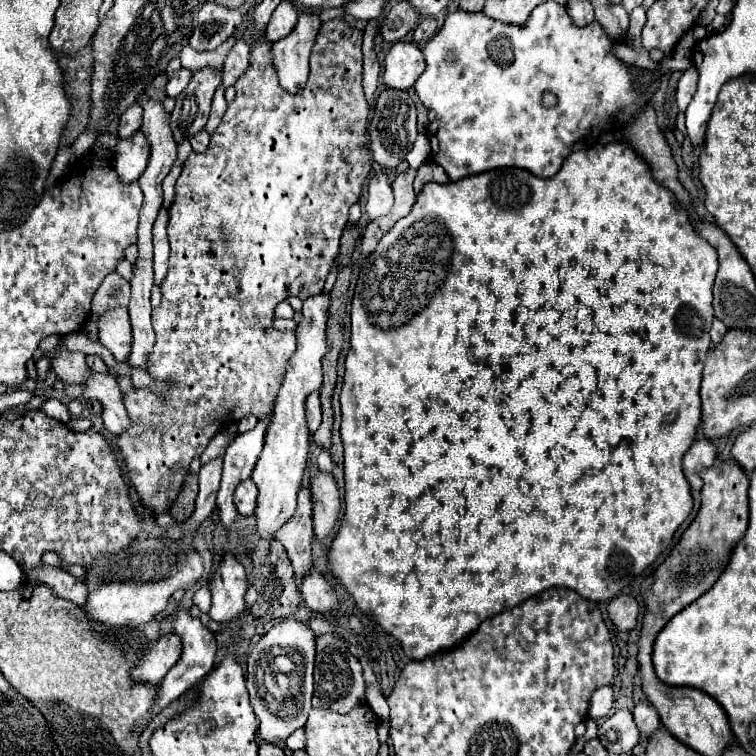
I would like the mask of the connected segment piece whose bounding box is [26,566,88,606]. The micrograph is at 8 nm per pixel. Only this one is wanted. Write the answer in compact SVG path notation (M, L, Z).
M46 566L44 570L36 570L36 574L28 574L28 580L38 580L50 586L60 598L66 598L78 606L86 604L88 598L88 588L84 582L74 578L70 572L64 572L56 566Z

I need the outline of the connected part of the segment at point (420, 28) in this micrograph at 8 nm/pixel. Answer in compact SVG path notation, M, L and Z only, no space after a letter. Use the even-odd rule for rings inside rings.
M422 18L414 30L414 42L416 44L428 42L436 34L436 30L438 30L438 22L434 18Z

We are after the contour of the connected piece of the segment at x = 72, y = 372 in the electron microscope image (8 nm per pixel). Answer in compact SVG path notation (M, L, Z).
M60 350L52 358L52 370L66 384L84 384L94 372L86 364L86 354L82 354L82 352L68 352L68 350Z

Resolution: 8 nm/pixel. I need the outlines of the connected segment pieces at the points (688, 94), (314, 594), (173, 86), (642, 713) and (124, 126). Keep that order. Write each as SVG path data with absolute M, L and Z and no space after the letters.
M692 66L688 72L684 72L684 76L680 78L678 88L676 88L676 102L678 102L678 108L680 108L682 112L684 112L686 106L690 104L694 92L696 92L696 68Z
M314 566L304 574L302 584L300 584L300 594L306 602L306 606L314 612L332 614L338 608L338 600L336 600L332 586L326 582L322 572Z
M180 68L180 70L168 80L168 84L166 84L166 94L172 96L172 98L176 98L176 96L186 88L186 84L190 82L190 78L192 78L192 70Z
M648 702L636 704L636 708L634 708L632 714L634 714L634 722L636 722L636 726L638 726L640 732L654 734L654 730L660 728L660 718L656 716L654 708Z
M134 102L122 116L120 116L120 128L118 136L120 138L130 138L134 132L140 130L140 118L142 118L142 106Z

